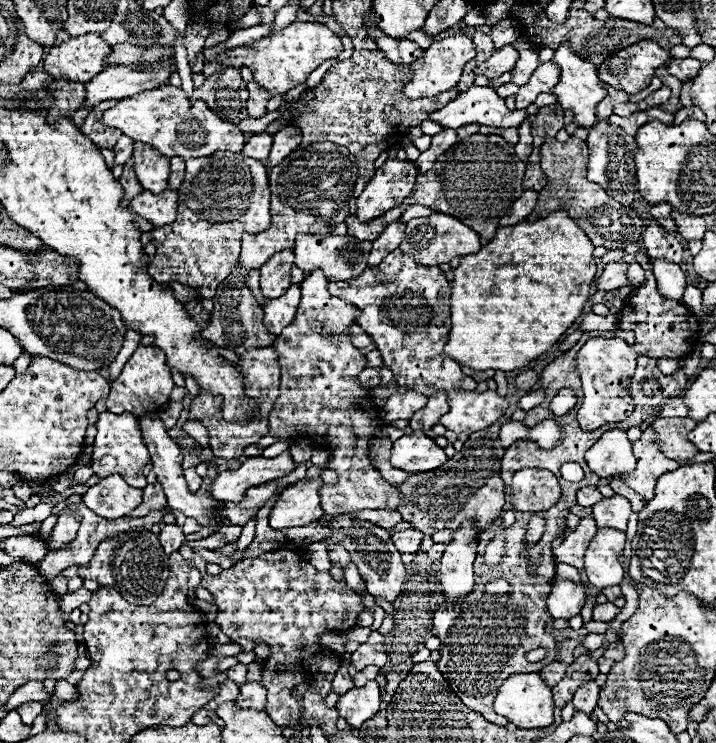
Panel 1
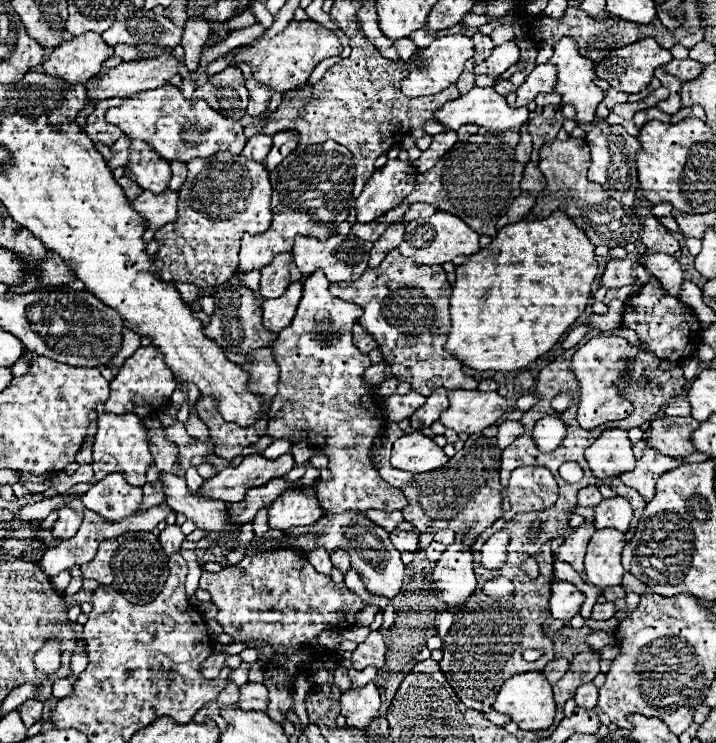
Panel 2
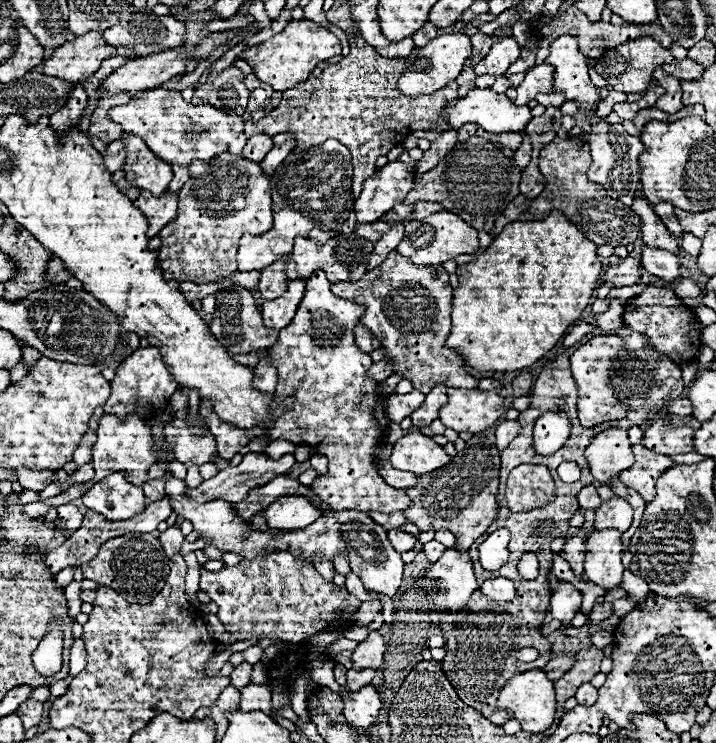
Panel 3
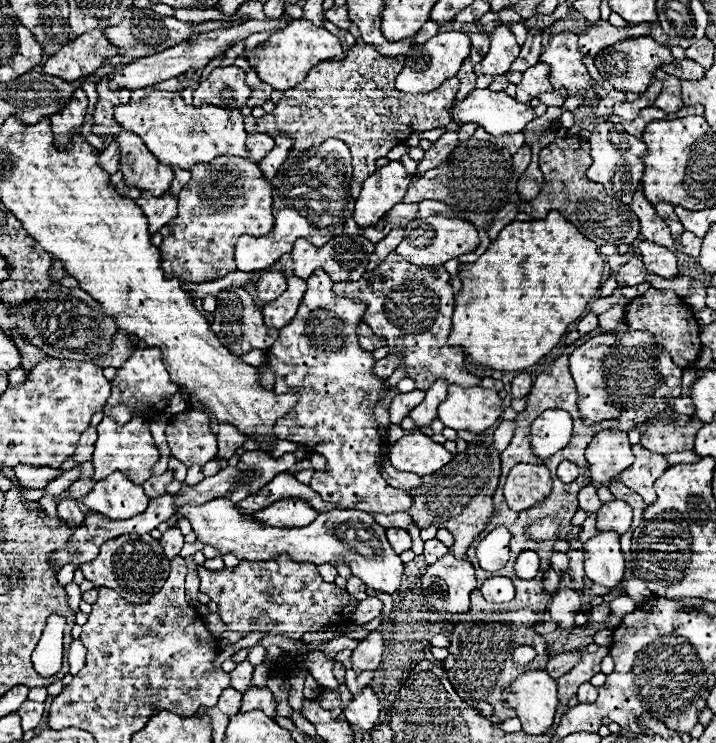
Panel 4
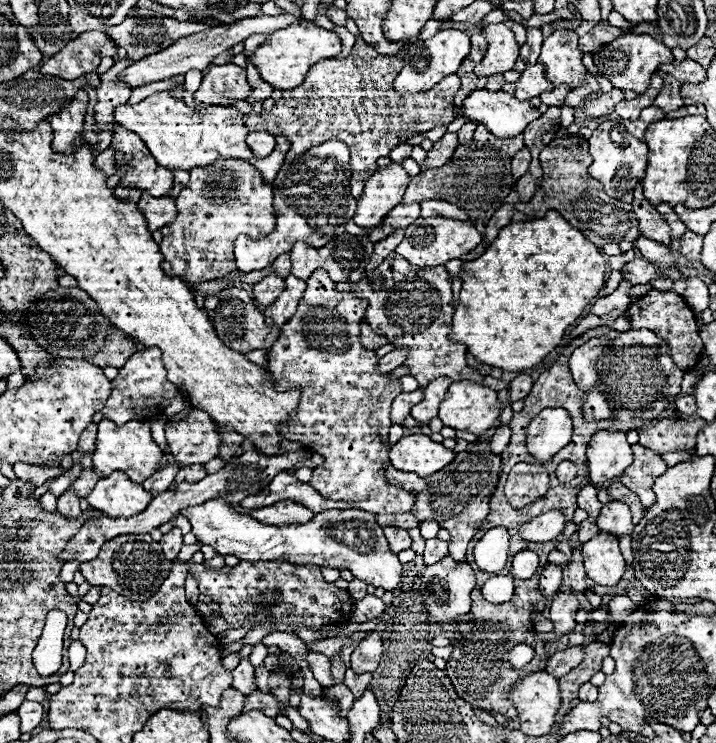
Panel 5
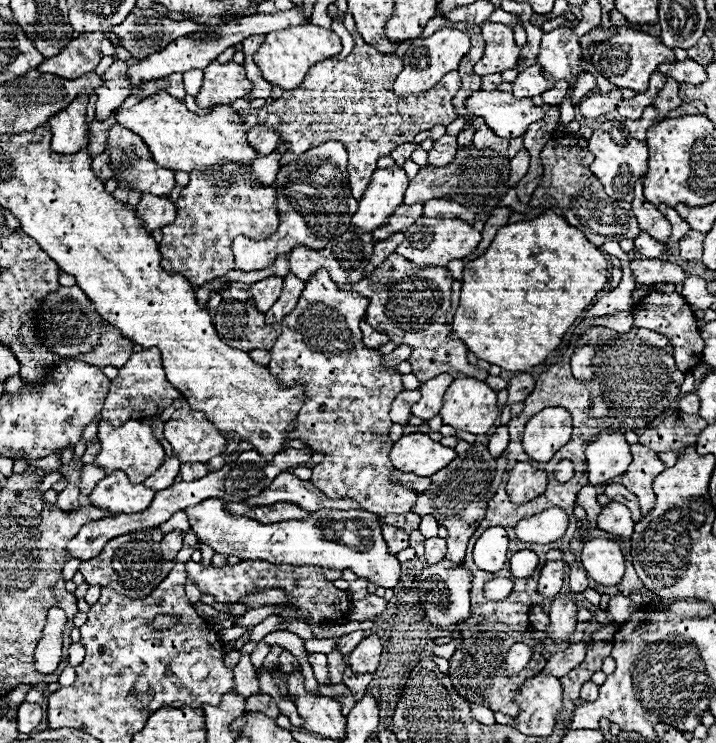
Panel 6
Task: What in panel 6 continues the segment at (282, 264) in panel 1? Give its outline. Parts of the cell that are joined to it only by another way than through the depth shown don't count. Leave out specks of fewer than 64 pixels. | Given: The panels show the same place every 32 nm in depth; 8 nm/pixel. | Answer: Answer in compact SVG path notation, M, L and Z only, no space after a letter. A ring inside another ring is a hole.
M268 276L268 278L252 284L252 288L250 288L252 300L260 312L268 310L268 306L272 306L272 302L276 302L280 292L282 292L282 278L280 276Z

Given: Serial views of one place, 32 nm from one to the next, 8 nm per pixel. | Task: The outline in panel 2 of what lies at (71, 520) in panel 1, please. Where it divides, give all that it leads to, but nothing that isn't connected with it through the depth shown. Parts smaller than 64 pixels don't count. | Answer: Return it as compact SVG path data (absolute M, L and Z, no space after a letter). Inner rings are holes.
M64 506L62 510L58 510L58 522L52 528L52 534L56 540L64 542L64 540L72 538L78 528L80 528L80 514L74 508Z

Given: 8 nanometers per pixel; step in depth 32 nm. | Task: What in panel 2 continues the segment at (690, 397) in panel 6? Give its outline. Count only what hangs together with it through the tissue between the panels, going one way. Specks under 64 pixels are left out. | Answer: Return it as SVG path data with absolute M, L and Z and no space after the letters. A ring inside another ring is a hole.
M678 400L674 404L668 404L664 408L664 414L666 416L690 416L690 406L686 400Z

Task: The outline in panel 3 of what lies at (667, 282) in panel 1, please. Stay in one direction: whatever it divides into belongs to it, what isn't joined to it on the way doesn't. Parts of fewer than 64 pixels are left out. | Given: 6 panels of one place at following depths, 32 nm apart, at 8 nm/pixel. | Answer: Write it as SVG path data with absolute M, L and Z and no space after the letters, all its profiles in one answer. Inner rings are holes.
M644 246L642 248L642 266L650 274L662 278L664 282L678 282L682 278L678 256L668 254L666 250L656 250L656 248Z

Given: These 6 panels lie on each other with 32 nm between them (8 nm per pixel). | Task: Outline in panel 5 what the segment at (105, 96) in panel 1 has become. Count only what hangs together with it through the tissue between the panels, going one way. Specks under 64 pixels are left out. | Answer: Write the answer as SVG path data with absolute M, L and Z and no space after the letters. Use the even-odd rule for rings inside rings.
M288 12L280 14L280 16L260 16L260 18L244 18L244 20L238 20L234 24L228 24L228 26L218 26L218 28L212 28L212 30L206 30L206 32L200 32L200 34L192 34L188 38L180 38L180 42L168 46L168 50L162 50L160 54L152 54L152 58L140 58L136 60L134 64L128 66L128 70L124 70L120 76L118 76L118 82L124 82L128 84L130 88L140 88L140 86L146 86L146 84L152 84L152 82L160 82L160 80L168 80L176 74L186 74L188 70L204 70L208 68L208 64L218 56L222 54L224 50L232 48L234 44L246 40L250 34L272 34L280 28L286 28L294 22L298 22L302 18L296 18Z

